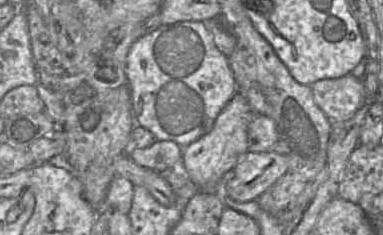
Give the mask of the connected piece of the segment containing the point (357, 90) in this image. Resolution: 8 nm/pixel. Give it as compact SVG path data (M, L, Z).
M352 74L311 85L316 105L332 122L347 121L364 103L364 86Z

